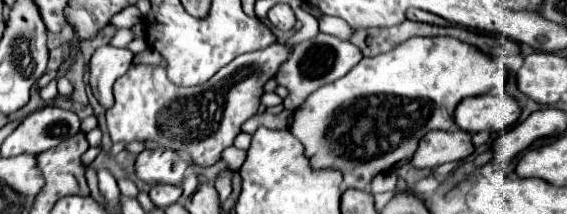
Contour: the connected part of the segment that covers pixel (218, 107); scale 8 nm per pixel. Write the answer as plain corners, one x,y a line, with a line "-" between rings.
273,43
267,49
259,49
253,53
243,53
235,57
229,65
225,65
211,81
203,87
179,87
169,81
167,71
153,65
133,65
125,77
115,81
115,105
107,111
107,131
111,141
155,141
165,149
173,149
185,153
195,165
211,167
221,159
221,153
233,145
233,139
241,133
241,125
253,117
261,105
263,87
269,79
273,79
279,67
293,53
295,45

